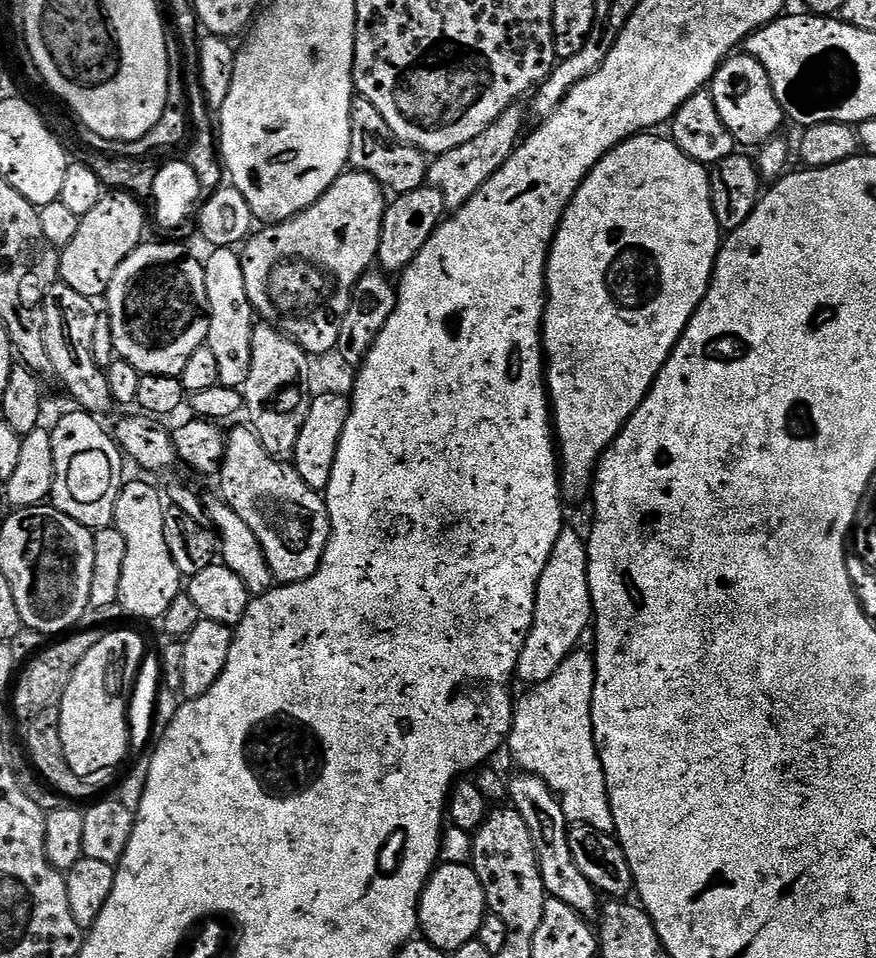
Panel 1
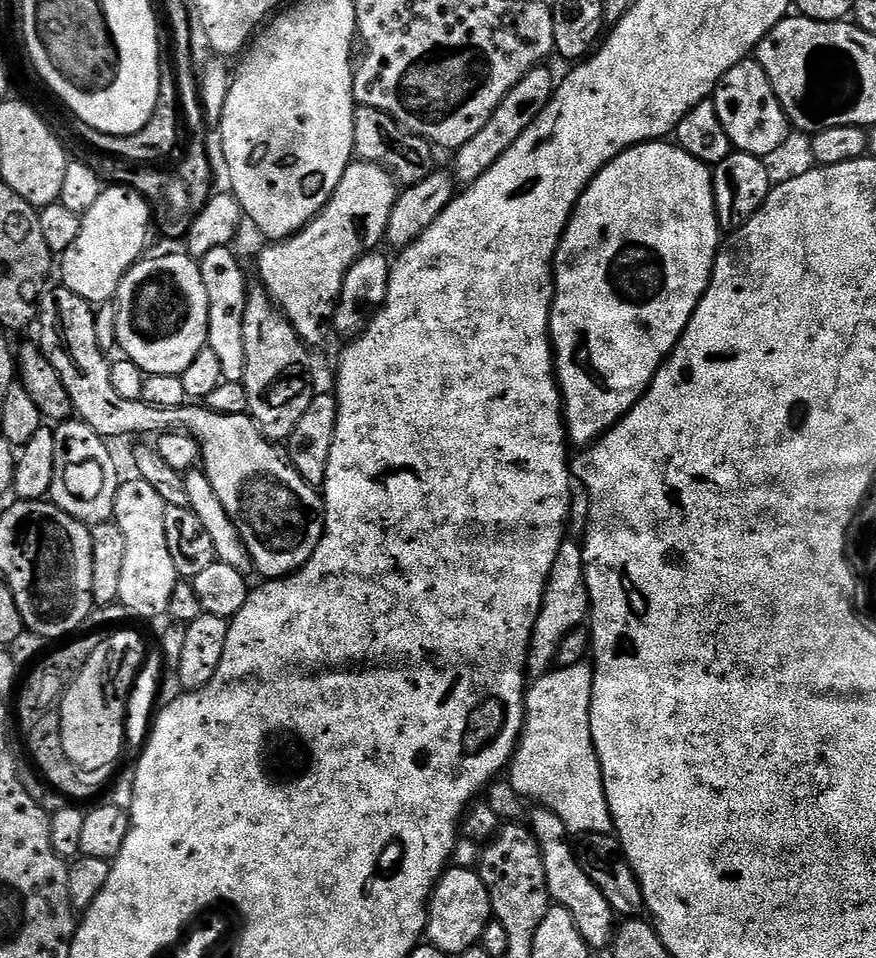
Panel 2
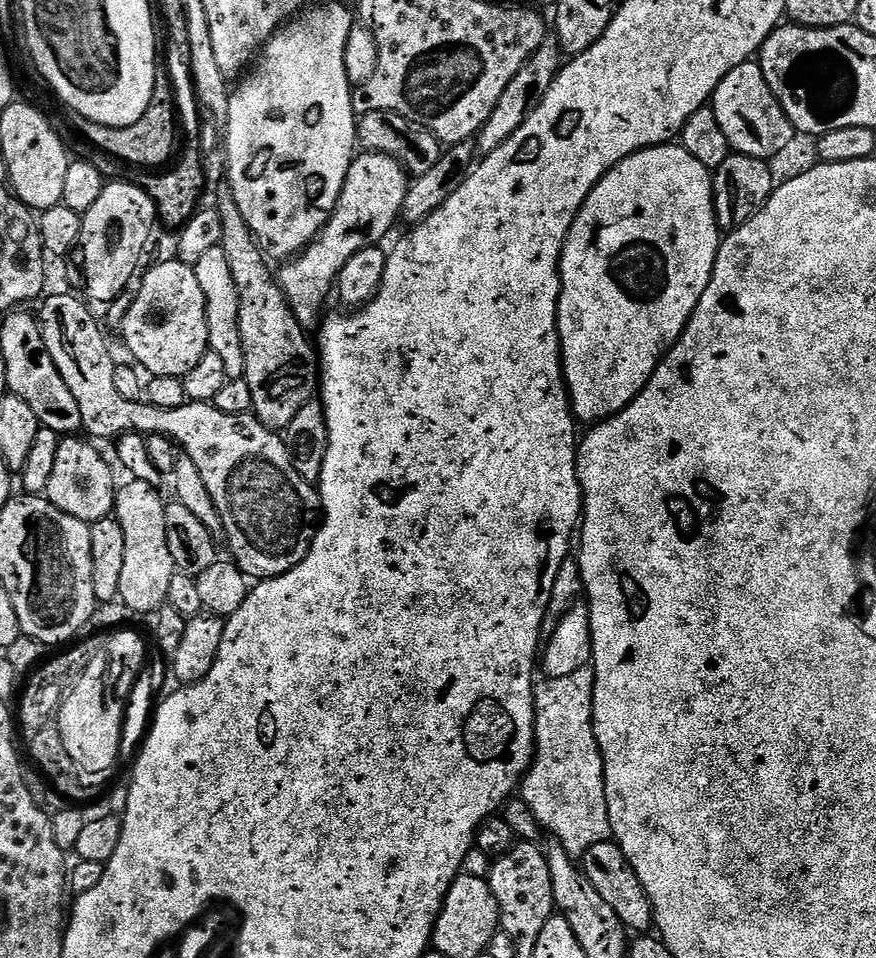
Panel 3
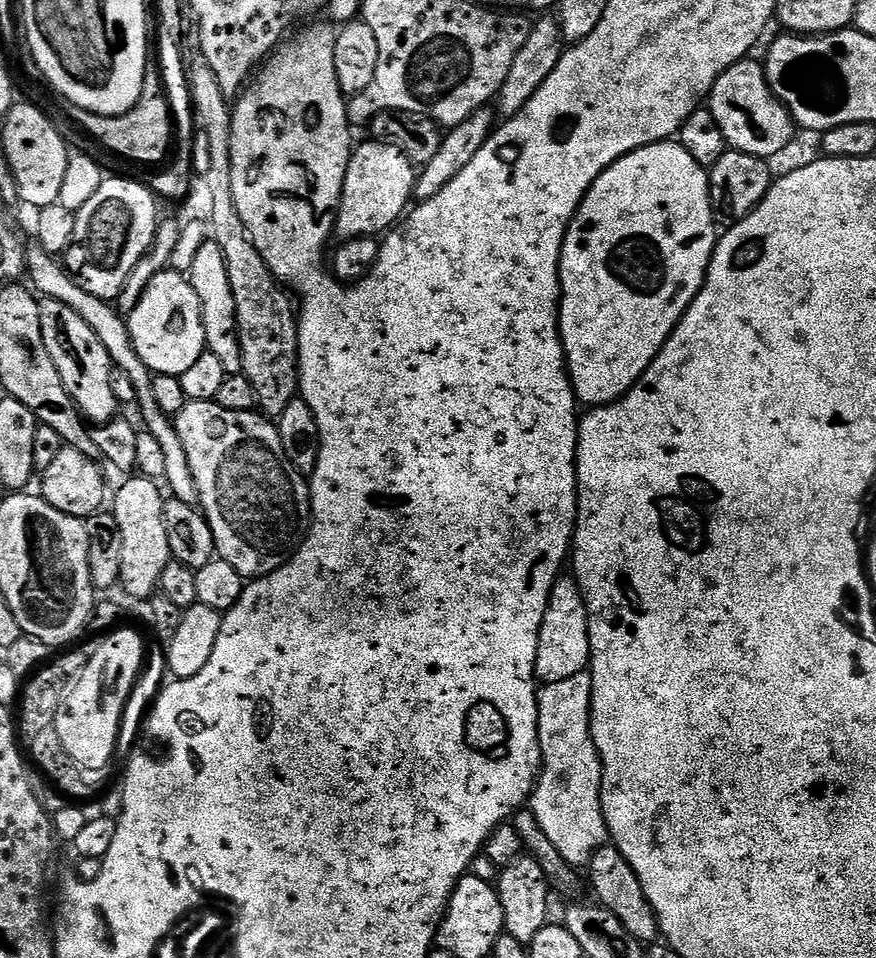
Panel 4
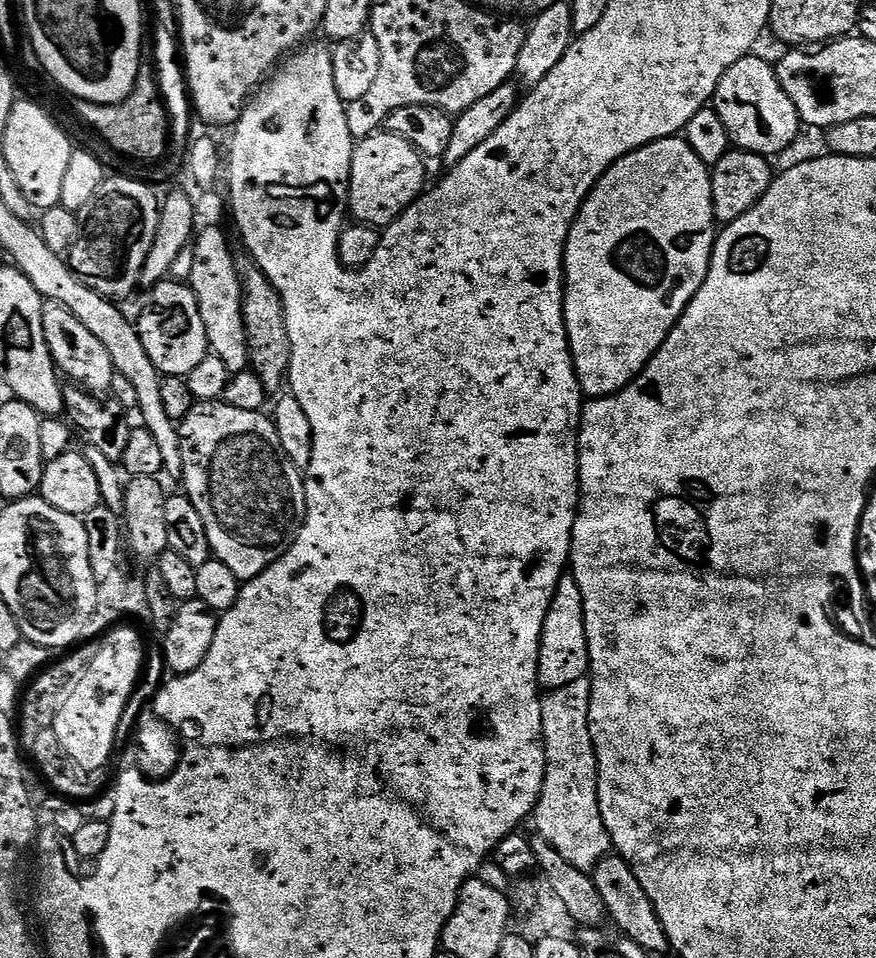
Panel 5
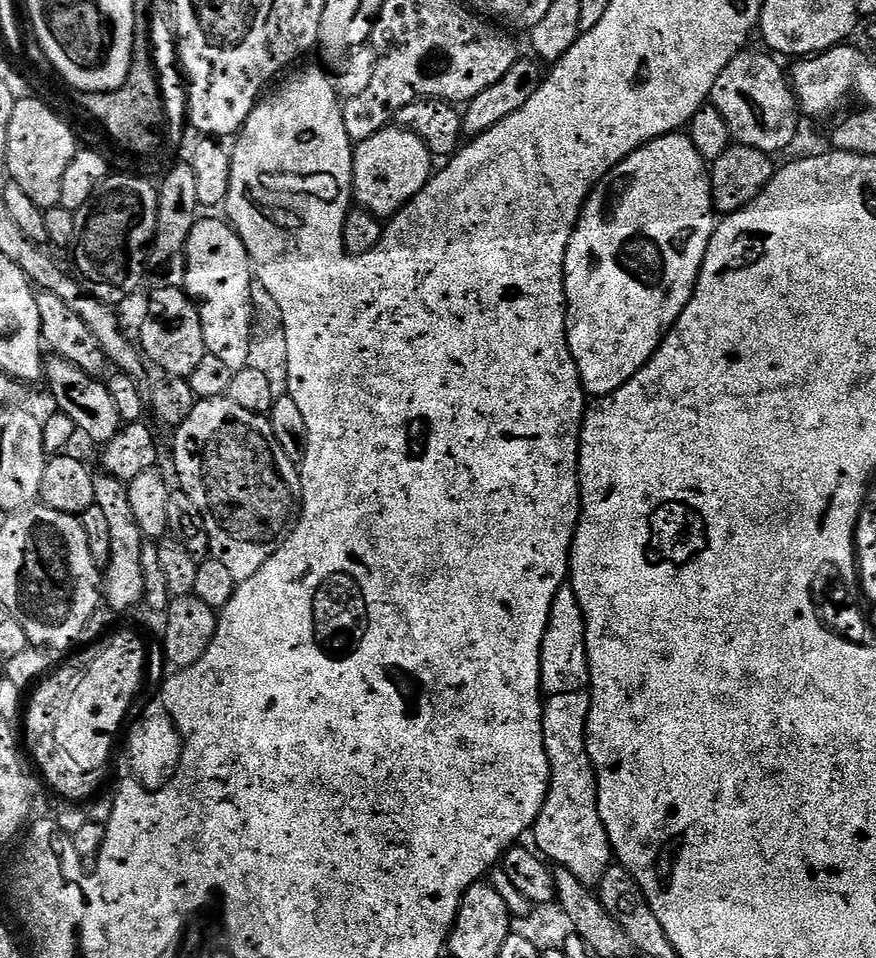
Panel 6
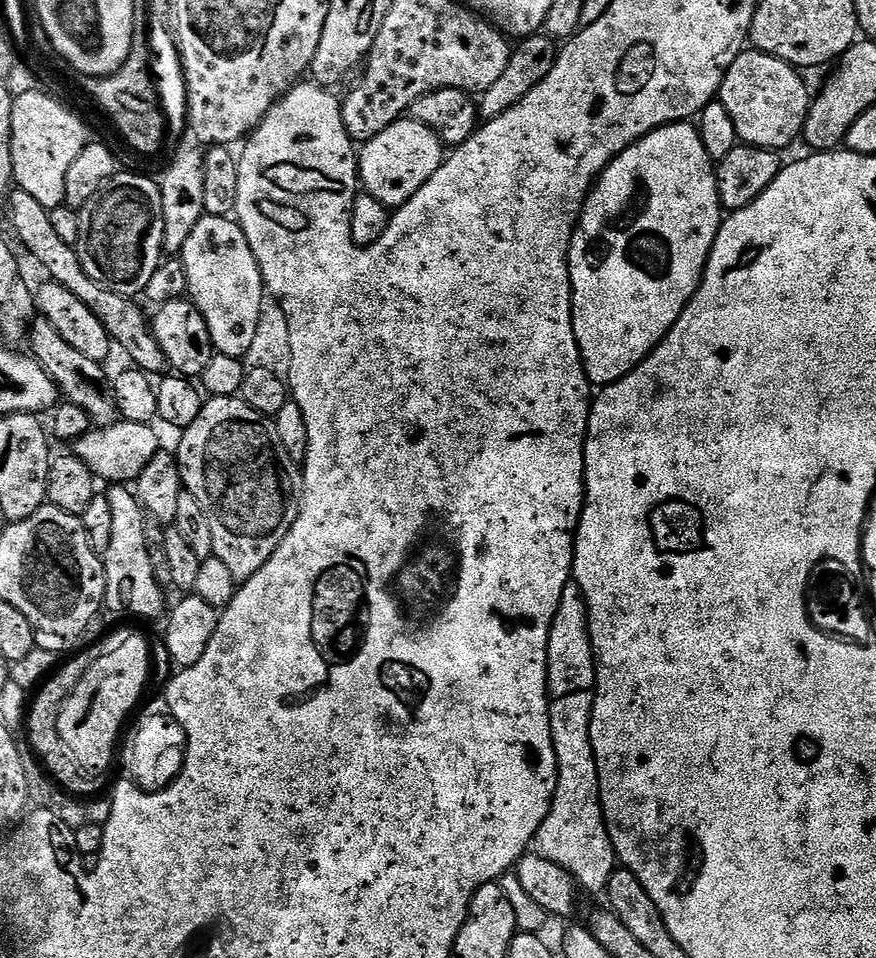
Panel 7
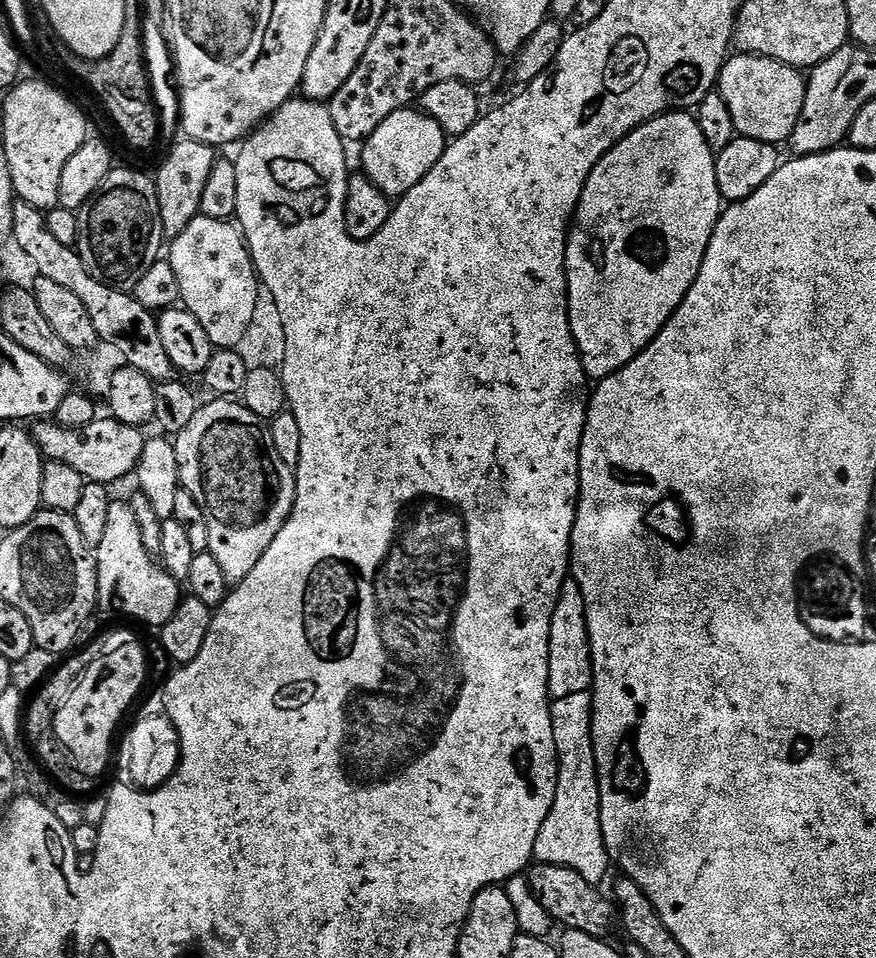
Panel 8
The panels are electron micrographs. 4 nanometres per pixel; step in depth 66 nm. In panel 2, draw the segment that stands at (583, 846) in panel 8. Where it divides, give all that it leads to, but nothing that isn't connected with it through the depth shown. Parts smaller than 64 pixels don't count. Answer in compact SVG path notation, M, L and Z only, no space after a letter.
M581 662L574 666L553 667L544 676L537 676L527 685L524 694L524 729L520 732L520 740L516 743L516 752L512 755L510 767L507 769L506 777L512 783L512 788L520 796L529 796L539 807L549 808L562 820L562 826L573 837L593 836L594 834L609 834L613 831L612 815L610 806L606 802L606 790L604 789L604 779L602 778L602 766L598 762L598 754L594 746L594 738L590 734L590 702L592 701L592 691L594 690L594 668L591 663Z

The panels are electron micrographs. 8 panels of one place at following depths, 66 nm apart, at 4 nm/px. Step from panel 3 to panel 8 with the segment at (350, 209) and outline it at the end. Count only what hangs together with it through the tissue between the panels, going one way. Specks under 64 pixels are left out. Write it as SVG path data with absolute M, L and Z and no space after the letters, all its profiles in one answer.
M409 106L390 114L390 118L386 118L386 122L382 122L382 126L378 126L378 130L374 130L374 134L370 134L370 138L363 141L364 153L360 156L361 162L364 163L362 172L378 190L384 192L385 196L406 196L410 190L414 190L414 186L418 186L418 182L422 182L422 178L426 178L426 174L430 174L430 170L434 170L434 166L442 158L445 147L446 137L442 126L438 126L438 122L434 122L434 118L430 118L426 113Z

